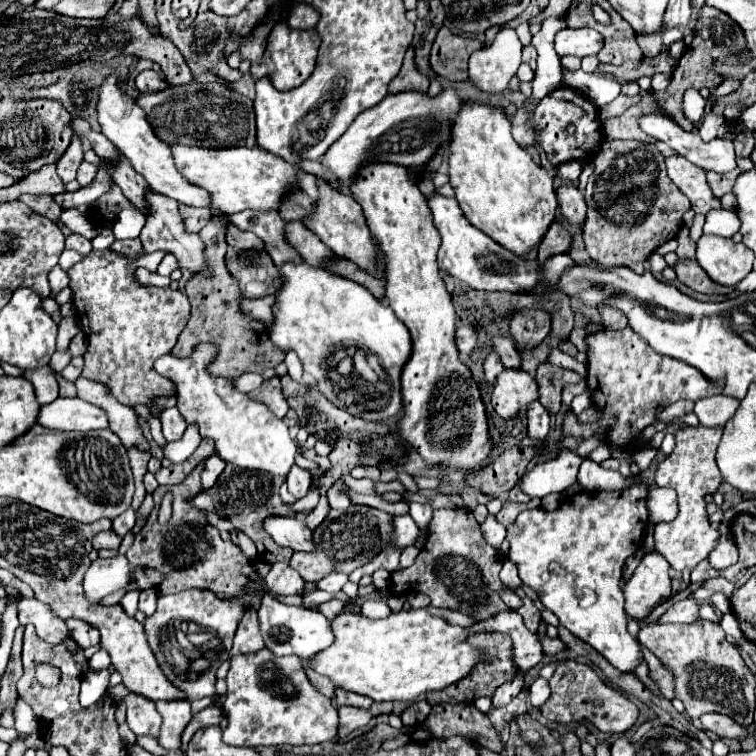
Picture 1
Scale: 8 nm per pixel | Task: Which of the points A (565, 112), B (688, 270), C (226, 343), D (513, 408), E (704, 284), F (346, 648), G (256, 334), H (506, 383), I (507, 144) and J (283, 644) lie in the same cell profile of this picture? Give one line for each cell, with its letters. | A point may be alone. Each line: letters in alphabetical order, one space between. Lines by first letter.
A
B E
C G
D H
F
I
J

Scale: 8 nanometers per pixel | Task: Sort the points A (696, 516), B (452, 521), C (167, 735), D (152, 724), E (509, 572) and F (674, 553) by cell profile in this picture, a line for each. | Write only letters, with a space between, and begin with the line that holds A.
A F
B
C
D
E

